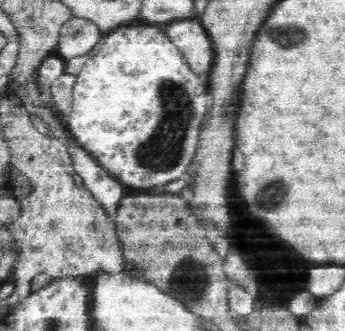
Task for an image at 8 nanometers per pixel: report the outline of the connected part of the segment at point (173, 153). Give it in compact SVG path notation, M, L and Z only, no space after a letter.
M159 24L126 25L110 31L103 45L76 75L72 112L68 117L71 139L123 185L151 189L186 178L199 147L201 126L211 105L208 85L195 75L165 27Z

